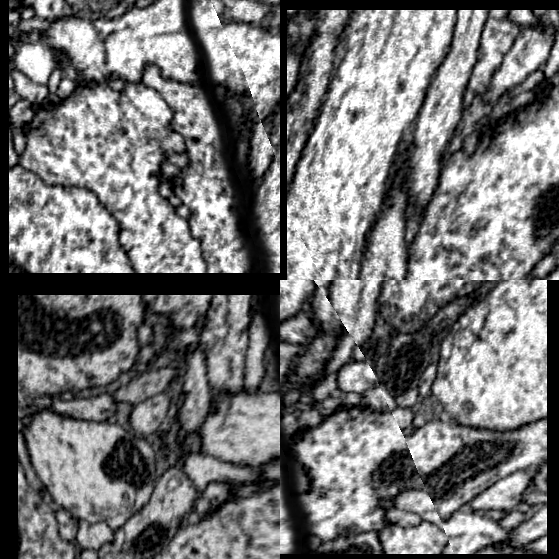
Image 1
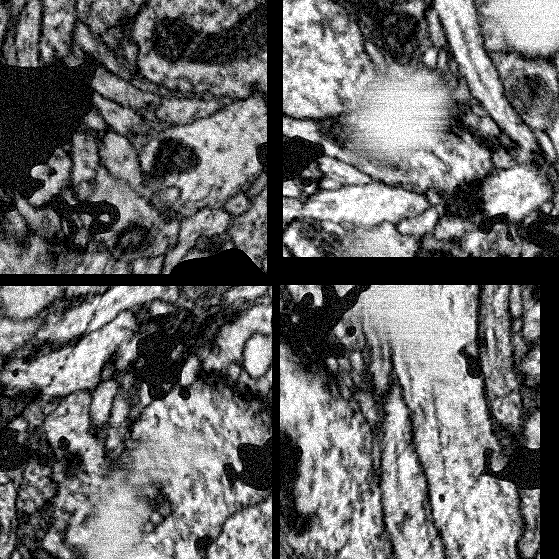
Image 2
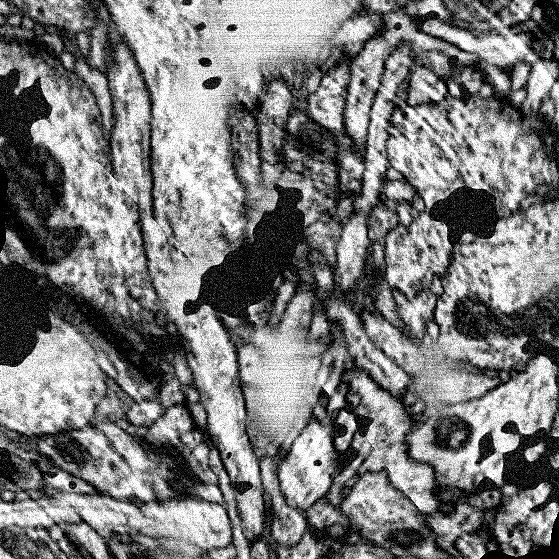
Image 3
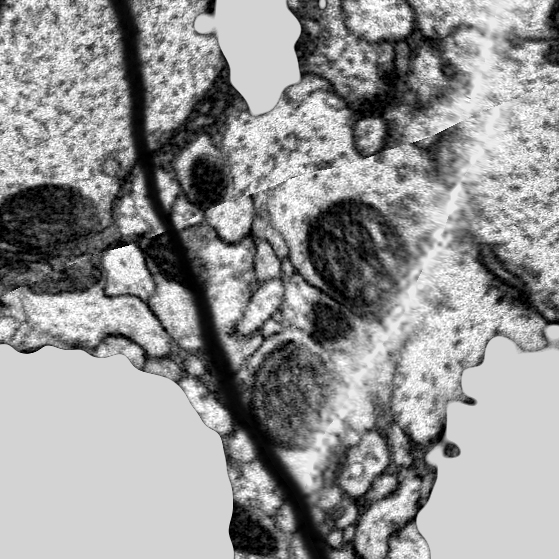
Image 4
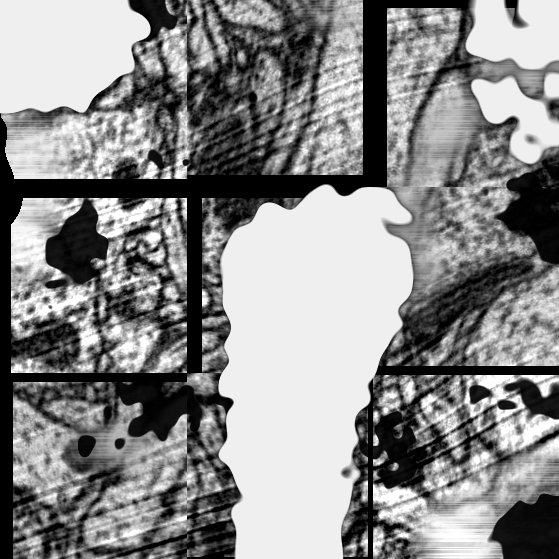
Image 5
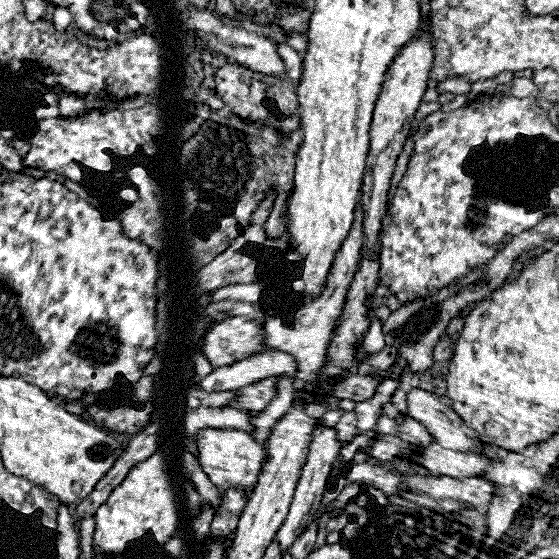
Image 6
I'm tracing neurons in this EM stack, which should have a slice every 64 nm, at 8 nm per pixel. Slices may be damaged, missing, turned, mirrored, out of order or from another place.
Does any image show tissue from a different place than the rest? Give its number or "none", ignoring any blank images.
4

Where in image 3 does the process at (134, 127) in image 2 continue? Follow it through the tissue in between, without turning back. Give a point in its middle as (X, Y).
(362, 352)

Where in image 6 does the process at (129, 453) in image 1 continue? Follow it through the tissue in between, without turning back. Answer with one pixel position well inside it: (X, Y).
(63, 454)

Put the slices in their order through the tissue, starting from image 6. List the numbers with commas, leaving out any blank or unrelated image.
6, 5, 3, 2, 1

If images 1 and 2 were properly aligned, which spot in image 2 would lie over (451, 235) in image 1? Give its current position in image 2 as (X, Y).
(349, 491)

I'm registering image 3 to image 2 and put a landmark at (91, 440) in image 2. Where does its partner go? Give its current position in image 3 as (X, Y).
(356, 129)

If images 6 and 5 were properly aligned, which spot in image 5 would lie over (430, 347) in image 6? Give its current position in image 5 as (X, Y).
(453, 330)

